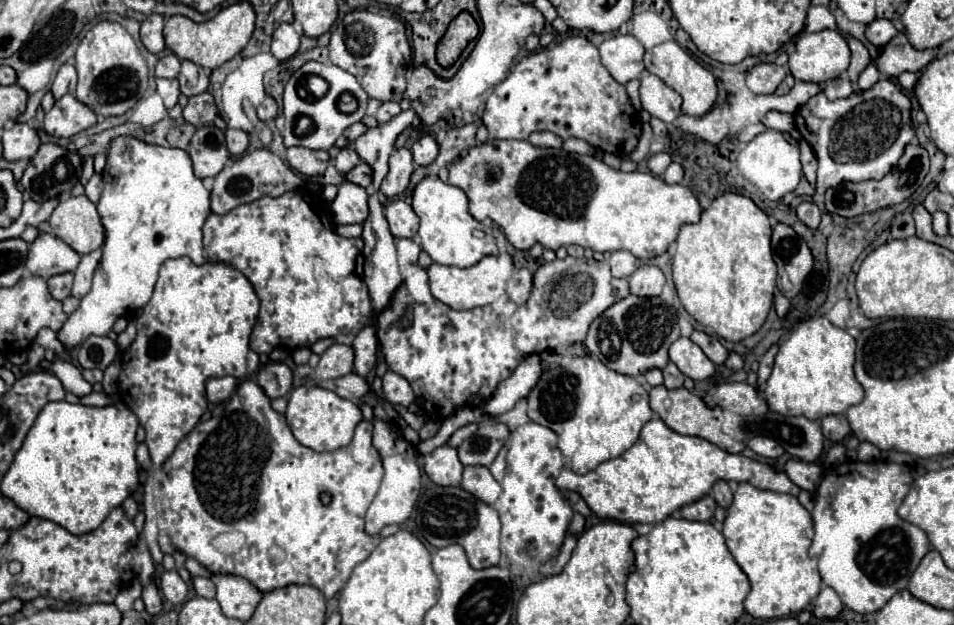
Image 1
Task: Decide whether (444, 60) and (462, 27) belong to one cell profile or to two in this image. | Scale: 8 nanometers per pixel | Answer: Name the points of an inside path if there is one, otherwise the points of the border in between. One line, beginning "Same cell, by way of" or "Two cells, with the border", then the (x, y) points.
Same cell, by way of (453, 44)

